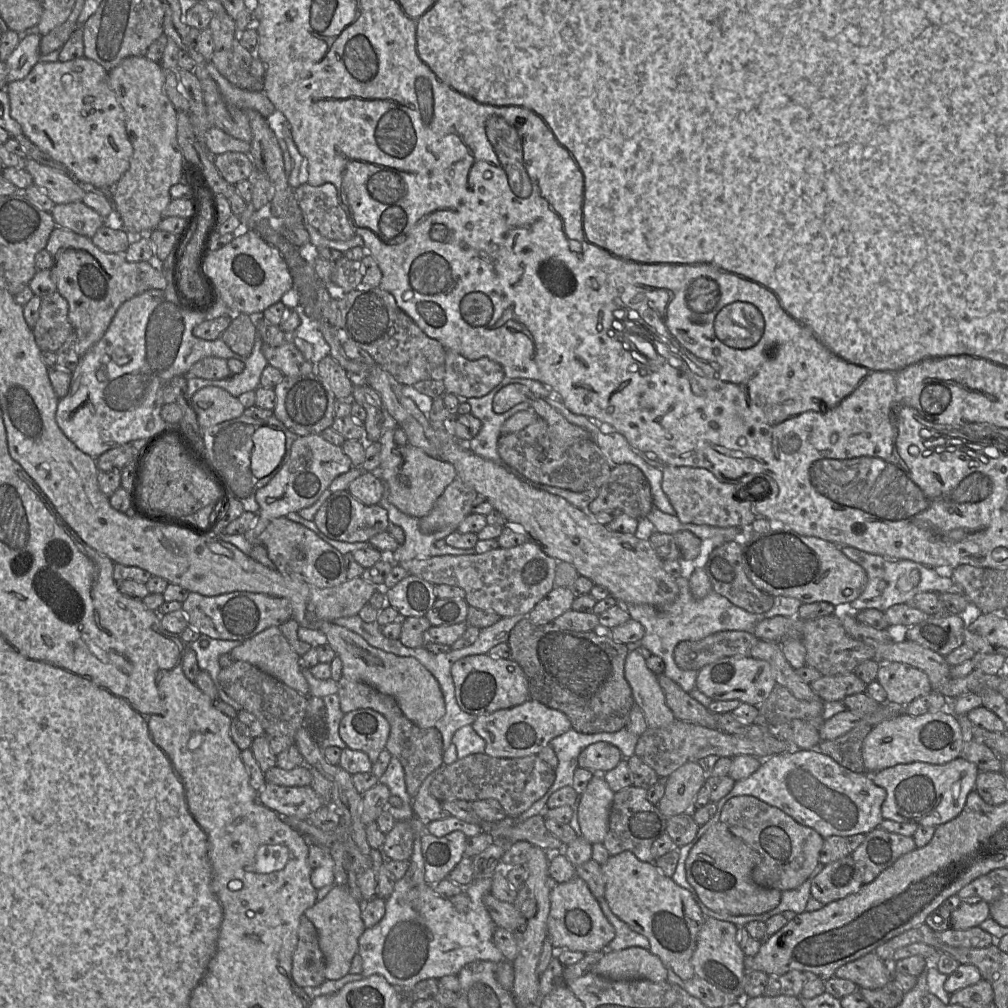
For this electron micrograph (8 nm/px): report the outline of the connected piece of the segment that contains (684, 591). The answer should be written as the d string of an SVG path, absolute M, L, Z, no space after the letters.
M676 578L676 583L679 587L679 593L675 601L669 605L658 607L647 604L622 604L622 606L629 613L631 619L636 620L645 628L645 635L640 641L640 645L664 661L664 674L687 693L696 689L698 671L683 670L675 663L674 649L680 642L699 641L716 632L728 630L752 633L755 626L765 619L774 616L796 617L802 604L795 598L776 596L769 611L754 614L735 606L713 590L703 599L695 599L691 594L689 582L686 578Z

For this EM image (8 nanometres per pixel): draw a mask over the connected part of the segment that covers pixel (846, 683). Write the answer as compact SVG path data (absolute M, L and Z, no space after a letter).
M854 673L821 676L809 685L824 702L843 701L849 695L865 692L867 687Z

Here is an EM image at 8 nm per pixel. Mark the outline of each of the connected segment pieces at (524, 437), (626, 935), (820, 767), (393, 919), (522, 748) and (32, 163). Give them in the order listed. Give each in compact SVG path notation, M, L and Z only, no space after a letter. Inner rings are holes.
M510 384L500 389L493 398L492 406L494 412L504 413L521 402L531 404L538 417L524 429L499 437L500 457L534 482L572 492L600 489L610 475L610 462L590 438L589 432L566 420L556 408L521 384Z
M597 898L597 900L604 915L615 929L615 937L608 944L607 950L618 951L629 947L649 949L649 940L644 935L634 931L629 925L619 919L612 912L605 898Z
M791 749L762 760L757 771L746 779L736 781L733 789L715 803L717 811L721 811L729 799L742 795L754 796L779 808L799 824L814 829L826 839L831 836L848 837L855 834L867 834L879 827L884 820L881 807L887 793L884 788L872 781L871 775L853 772L817 749Z
M420 839L414 842L409 863L405 876L395 882L390 897L386 899L384 917L359 938L362 976L379 975L398 990L411 991L423 980L457 976L471 962L506 961L494 943L496 926L484 903L485 896L491 891L493 874L464 886L464 893L471 899L471 908L461 913L449 898L435 892L426 881Z
M531 699L512 708L479 715L471 726L485 740L485 753L497 758L537 755L552 739L572 729L564 713Z
M23 158L22 167L32 175L33 184L55 204L82 201L86 193L86 188L69 174L42 165L31 158Z

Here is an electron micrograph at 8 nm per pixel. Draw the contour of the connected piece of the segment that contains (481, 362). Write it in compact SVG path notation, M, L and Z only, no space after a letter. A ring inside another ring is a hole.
M446 350L445 393L456 395L461 401L488 394L505 377L500 364L488 358L469 360L452 350Z

